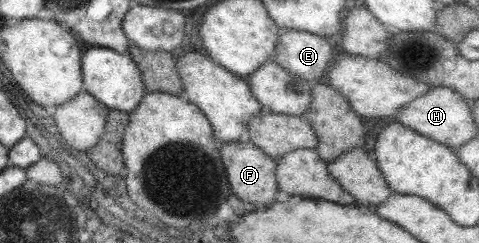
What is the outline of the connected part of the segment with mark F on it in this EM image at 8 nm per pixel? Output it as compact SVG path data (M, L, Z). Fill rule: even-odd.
M227 142L219 147L219 155L224 165L229 188L242 202L262 202L264 206L276 202L277 182L275 179L276 160L266 156L252 142Z

